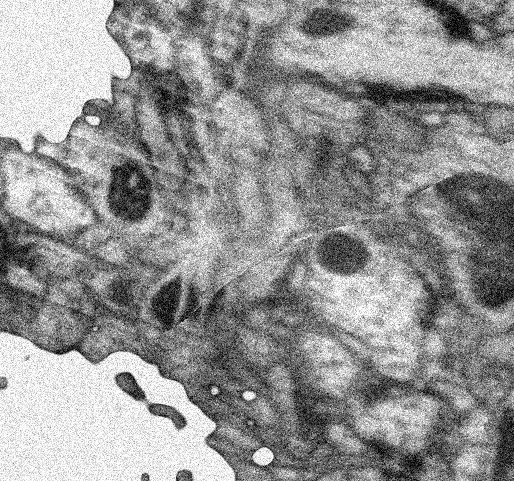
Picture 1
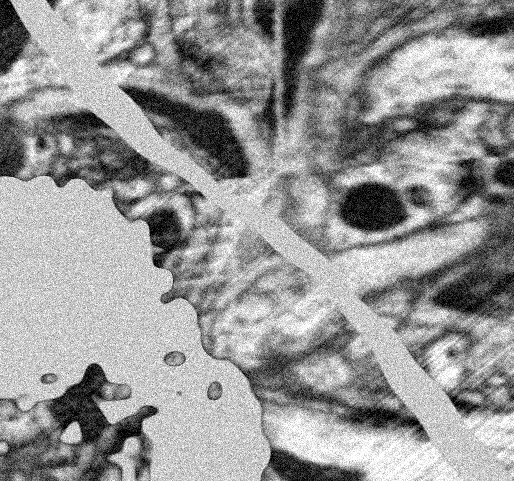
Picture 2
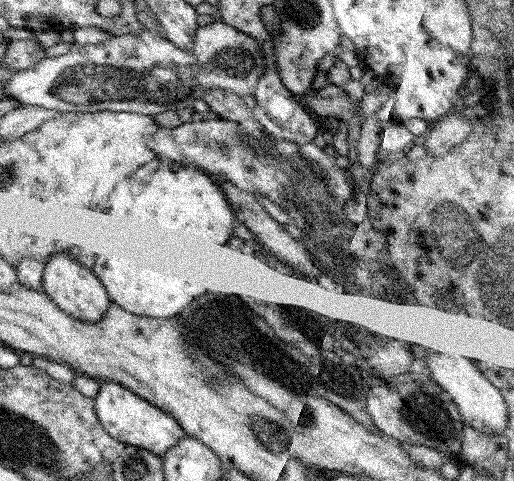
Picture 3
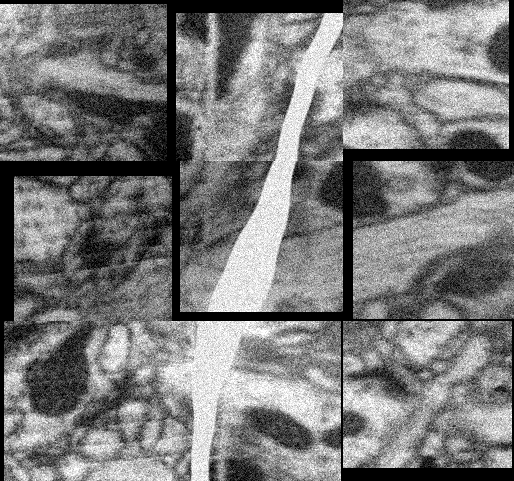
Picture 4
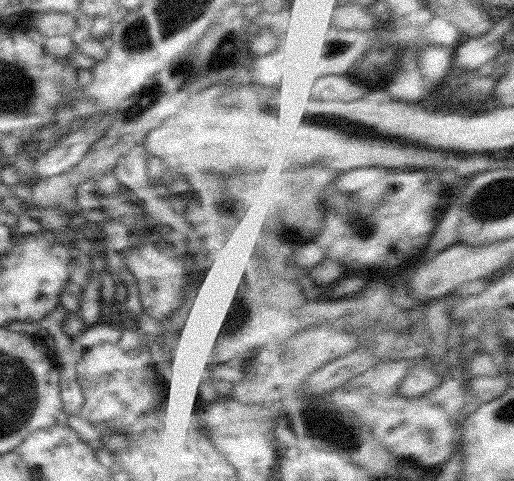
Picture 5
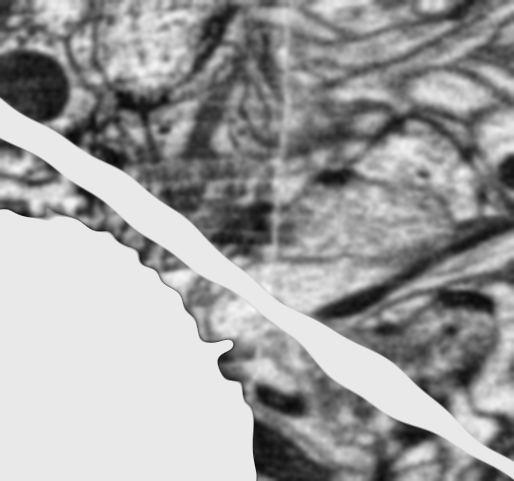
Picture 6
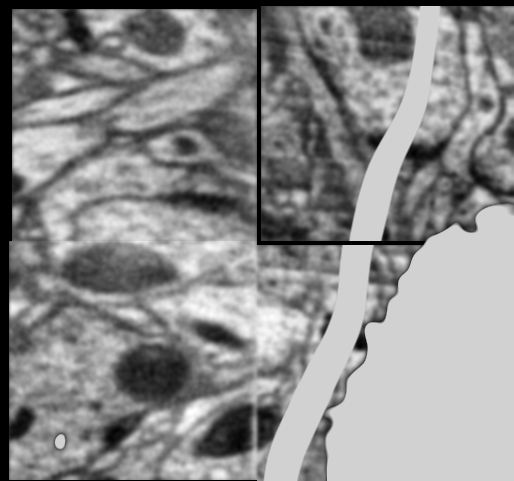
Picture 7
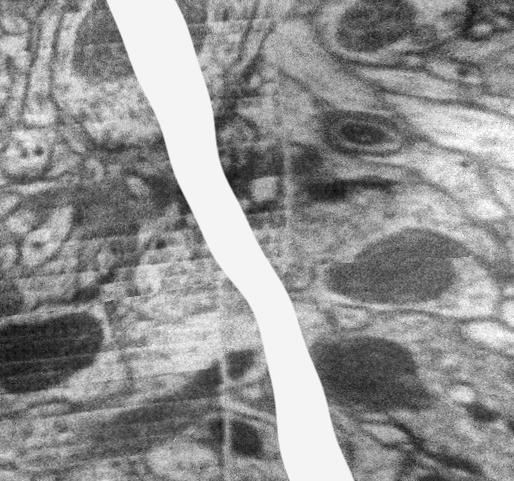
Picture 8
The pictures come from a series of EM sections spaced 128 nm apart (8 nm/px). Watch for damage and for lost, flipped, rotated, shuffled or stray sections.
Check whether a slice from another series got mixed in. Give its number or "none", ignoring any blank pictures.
3

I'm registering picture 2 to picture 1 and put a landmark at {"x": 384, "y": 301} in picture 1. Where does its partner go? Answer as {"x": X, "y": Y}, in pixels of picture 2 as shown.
{"x": 425, "y": 171}

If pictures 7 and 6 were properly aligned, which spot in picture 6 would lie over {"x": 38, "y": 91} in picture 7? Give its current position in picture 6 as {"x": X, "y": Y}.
{"x": 513, "y": 60}

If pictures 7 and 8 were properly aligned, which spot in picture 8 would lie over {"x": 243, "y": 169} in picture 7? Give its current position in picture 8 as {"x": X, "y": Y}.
{"x": 303, "y": 156}

